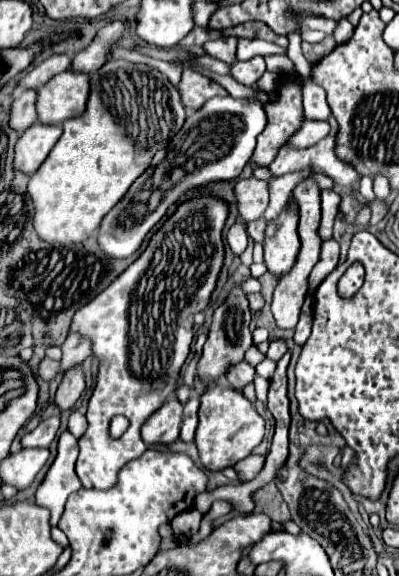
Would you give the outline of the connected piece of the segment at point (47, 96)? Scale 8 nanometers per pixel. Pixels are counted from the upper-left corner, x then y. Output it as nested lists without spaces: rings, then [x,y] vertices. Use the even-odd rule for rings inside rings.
[[[63,71],[55,75],[47,85],[37,89],[37,123],[43,125],[61,125],[65,119],[73,119],[83,113],[85,103],[87,103],[87,93],[89,93],[89,75],[85,73],[71,73]]]

